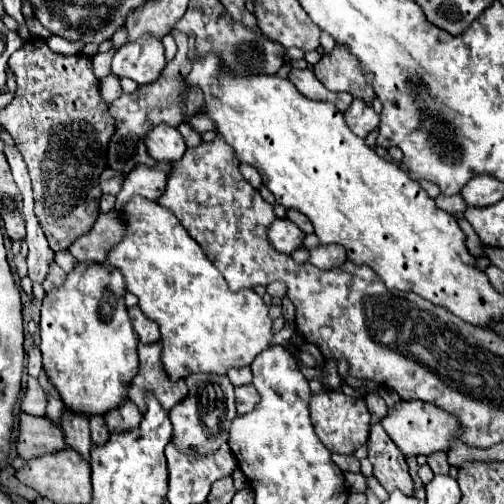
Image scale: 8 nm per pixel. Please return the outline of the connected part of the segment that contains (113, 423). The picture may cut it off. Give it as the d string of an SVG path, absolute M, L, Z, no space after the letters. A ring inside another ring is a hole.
M126 402L114 410L110 410L106 416L106 426L112 434L116 432L126 432L126 430L132 430L136 426L140 426L140 420L142 420L142 414L140 410L132 404L132 402Z

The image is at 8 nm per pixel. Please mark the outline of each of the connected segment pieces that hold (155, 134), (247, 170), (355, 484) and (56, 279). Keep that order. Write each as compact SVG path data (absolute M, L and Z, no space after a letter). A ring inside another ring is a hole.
M158 124L156 128L152 128L146 134L144 142L150 158L154 158L156 162L176 162L186 152L182 134L168 124Z
M241 164L240 172L243 177L252 184L256 190L259 190L260 186L263 184L263 179L258 170L249 164Z
M344 472L344 482L348 484L350 492L364 492L366 490L366 480L362 474L352 474L352 472Z
M52 264L52 270L50 270L50 274L42 286L46 292L50 292L54 288L60 288L64 284L64 280L66 280L66 272L58 264Z

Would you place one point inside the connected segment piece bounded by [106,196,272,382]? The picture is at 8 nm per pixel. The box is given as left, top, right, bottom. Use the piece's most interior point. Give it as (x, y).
(204, 327)

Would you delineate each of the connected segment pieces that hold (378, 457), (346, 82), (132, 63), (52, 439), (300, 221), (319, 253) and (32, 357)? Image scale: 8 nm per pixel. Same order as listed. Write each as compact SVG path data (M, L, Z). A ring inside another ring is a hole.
M380 424L370 428L368 436L368 460L374 466L374 476L382 488L390 494L392 490L402 490L408 496L414 496L414 484L408 474L408 464L398 446L390 440Z
M338 46L328 56L324 56L314 66L314 74L332 92L350 92L354 98L364 100L368 106L374 100L374 90L370 84L372 76L358 68L356 58L352 58L344 46Z
M144 34L118 50L112 60L112 74L118 78L132 78L138 84L152 84L164 66L166 58L162 42L150 34Z
M20 414L20 430L16 440L16 452L20 458L30 460L40 454L50 454L64 450L64 434L60 428L52 426L46 418Z
M290 208L290 210L288 210L288 220L292 220L300 230L304 230L304 234L312 234L312 232L314 232L312 222L310 222L310 220L300 212L300 210Z
M338 244L318 246L310 250L310 262L320 270L332 270L346 262L346 250L344 246L338 246Z
M32 346L30 352L28 352L28 364L26 364L26 372L34 378L38 378L42 370L42 358L40 358L40 348L38 346Z

